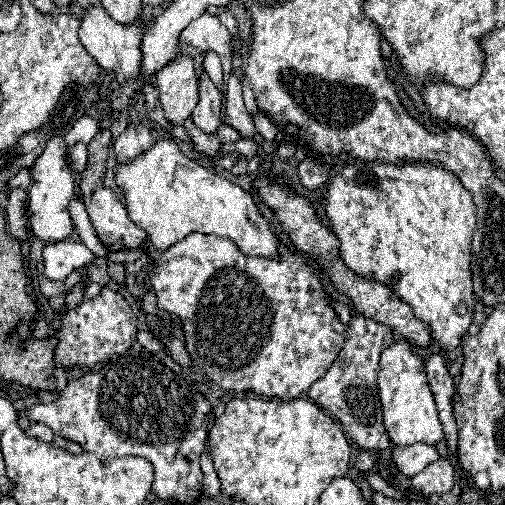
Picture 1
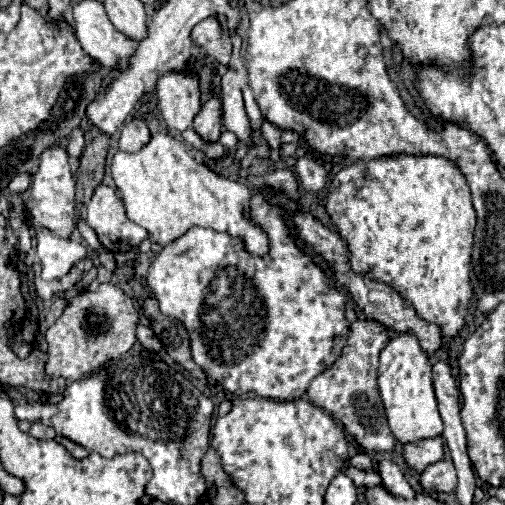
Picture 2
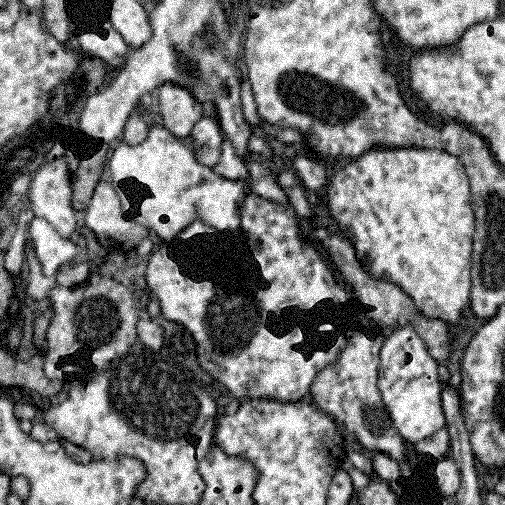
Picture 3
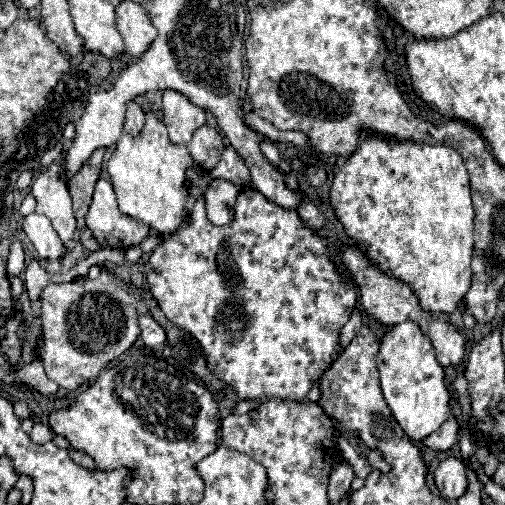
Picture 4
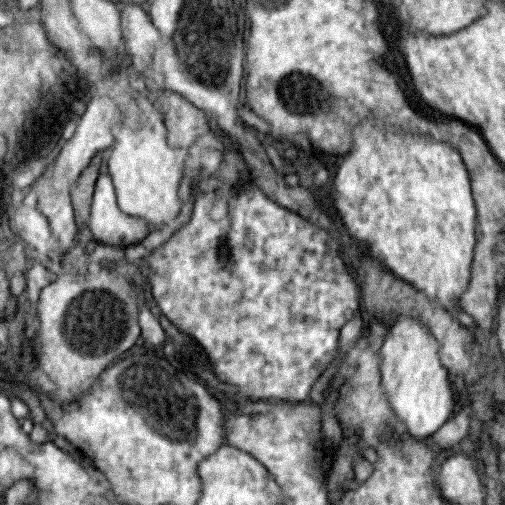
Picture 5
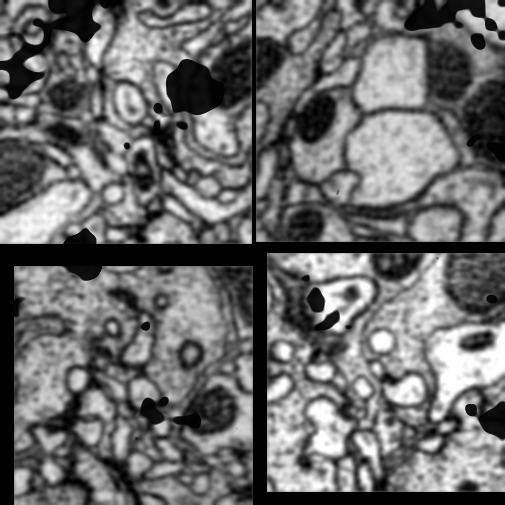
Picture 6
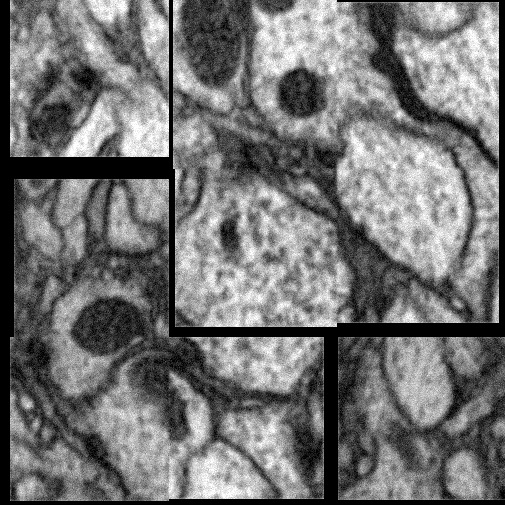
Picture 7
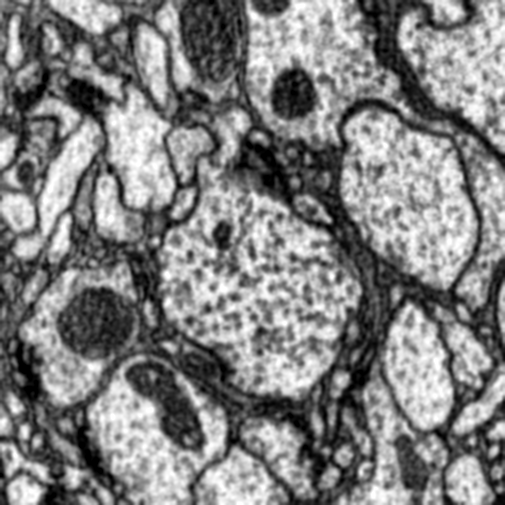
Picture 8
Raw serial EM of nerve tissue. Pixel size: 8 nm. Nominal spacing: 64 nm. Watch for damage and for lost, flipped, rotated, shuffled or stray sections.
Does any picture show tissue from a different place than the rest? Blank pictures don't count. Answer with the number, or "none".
6

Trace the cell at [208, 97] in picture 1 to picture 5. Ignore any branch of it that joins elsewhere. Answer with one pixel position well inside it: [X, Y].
[204, 161]

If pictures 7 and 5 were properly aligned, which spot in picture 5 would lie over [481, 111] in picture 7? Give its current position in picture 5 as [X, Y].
[487, 109]

